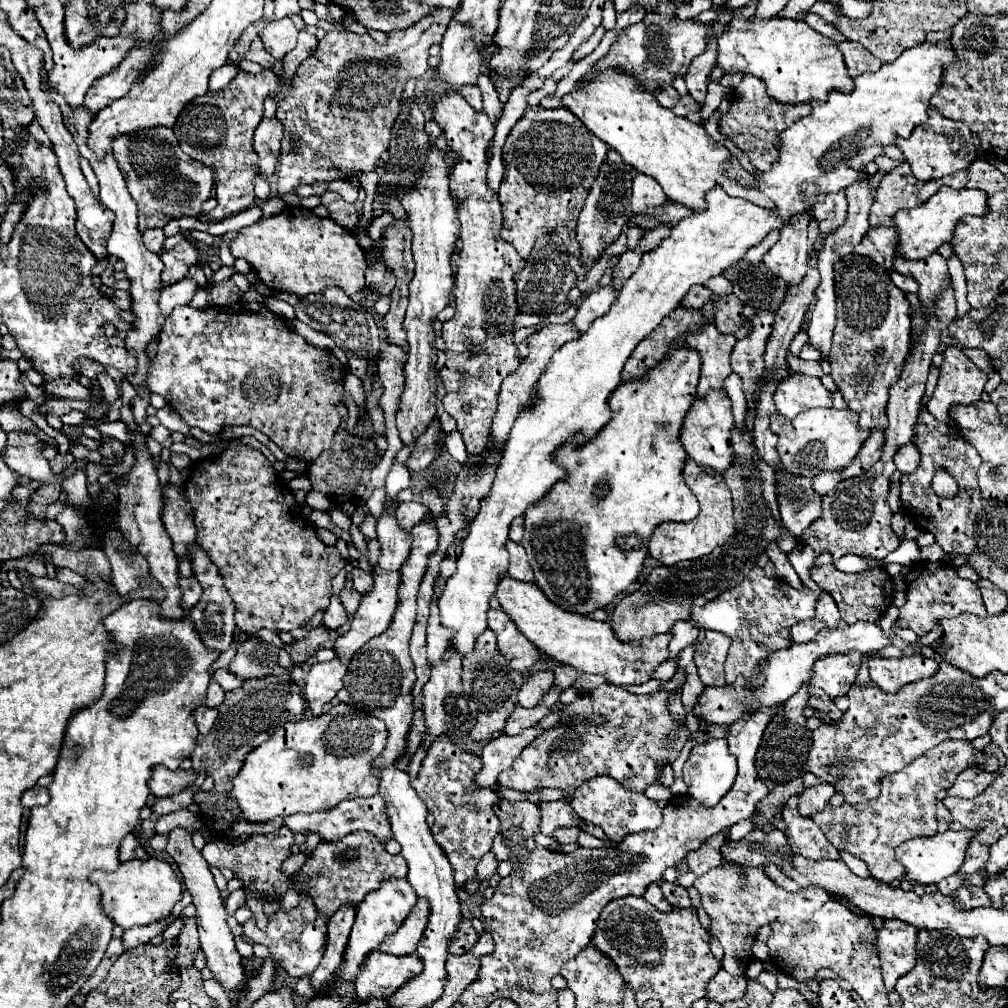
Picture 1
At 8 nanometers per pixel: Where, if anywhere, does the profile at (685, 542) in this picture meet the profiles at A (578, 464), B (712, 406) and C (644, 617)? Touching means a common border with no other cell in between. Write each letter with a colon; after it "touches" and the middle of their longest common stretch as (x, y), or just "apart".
A: touches (678, 520)
B: touches (702, 466)
C: touches (725, 542)

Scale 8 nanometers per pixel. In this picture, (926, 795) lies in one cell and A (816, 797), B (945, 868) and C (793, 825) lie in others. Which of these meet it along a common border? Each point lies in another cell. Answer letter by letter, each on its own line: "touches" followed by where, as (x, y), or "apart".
A: touches (820, 811)
B: touches (906, 841)
C: touches (824, 834)

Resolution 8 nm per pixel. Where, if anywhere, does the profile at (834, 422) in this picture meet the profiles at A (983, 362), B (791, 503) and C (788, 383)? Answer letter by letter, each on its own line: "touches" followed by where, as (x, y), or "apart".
A: apart
B: touches (798, 476)
C: touches (802, 411)

